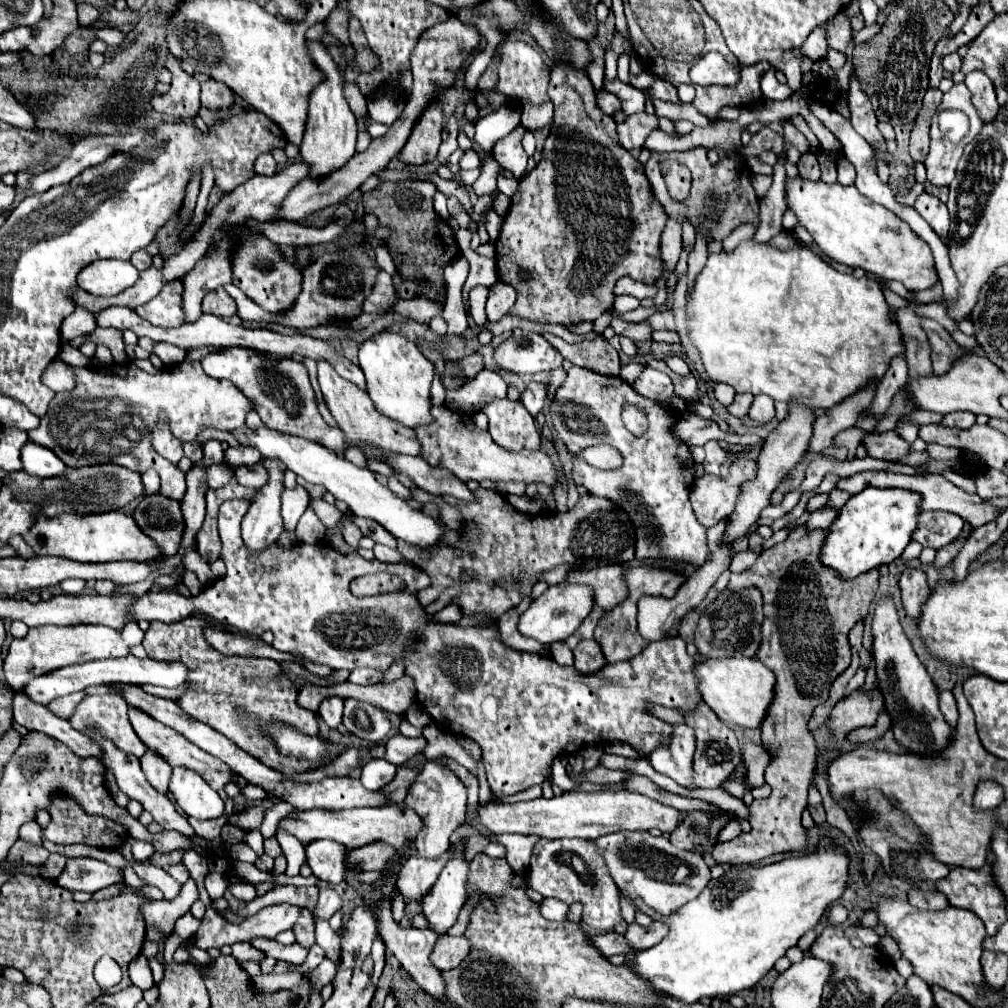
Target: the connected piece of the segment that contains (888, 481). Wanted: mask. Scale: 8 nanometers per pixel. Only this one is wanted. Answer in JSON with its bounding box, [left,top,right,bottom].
[836,470,1000,528]

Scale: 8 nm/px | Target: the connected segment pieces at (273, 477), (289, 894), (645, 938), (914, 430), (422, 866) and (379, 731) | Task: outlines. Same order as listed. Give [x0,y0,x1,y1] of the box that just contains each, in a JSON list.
[[242,458,286,552],[218,886,319,918],[624,920,668,950],[894,422,920,442],[396,844,454,900],[342,698,390,742]]

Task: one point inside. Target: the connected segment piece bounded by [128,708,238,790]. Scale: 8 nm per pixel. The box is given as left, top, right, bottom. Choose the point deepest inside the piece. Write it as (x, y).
(166, 742)

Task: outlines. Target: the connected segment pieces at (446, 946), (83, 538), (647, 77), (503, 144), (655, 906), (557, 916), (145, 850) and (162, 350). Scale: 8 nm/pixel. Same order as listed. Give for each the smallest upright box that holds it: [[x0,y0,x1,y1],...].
[[430,934,468,972],[24,512,162,562],[628,71,657,90],[494,126,526,178],[594,830,710,916],[540,898,570,920],[132,840,154,862],[152,342,186,366]]

